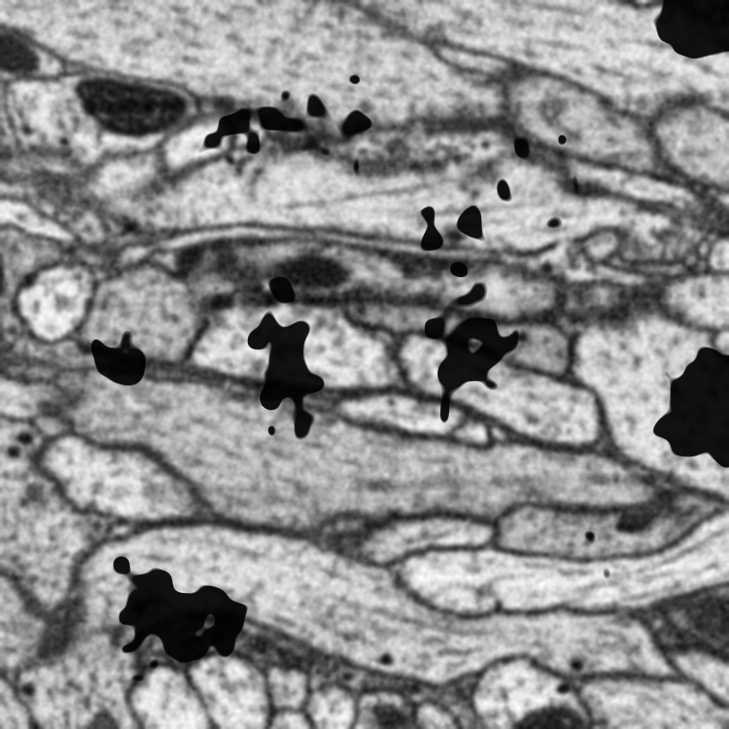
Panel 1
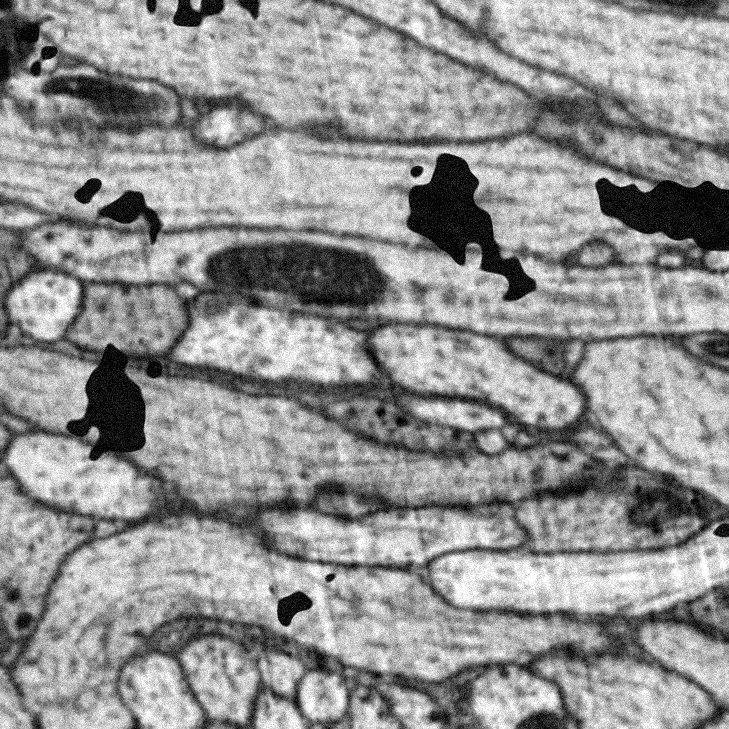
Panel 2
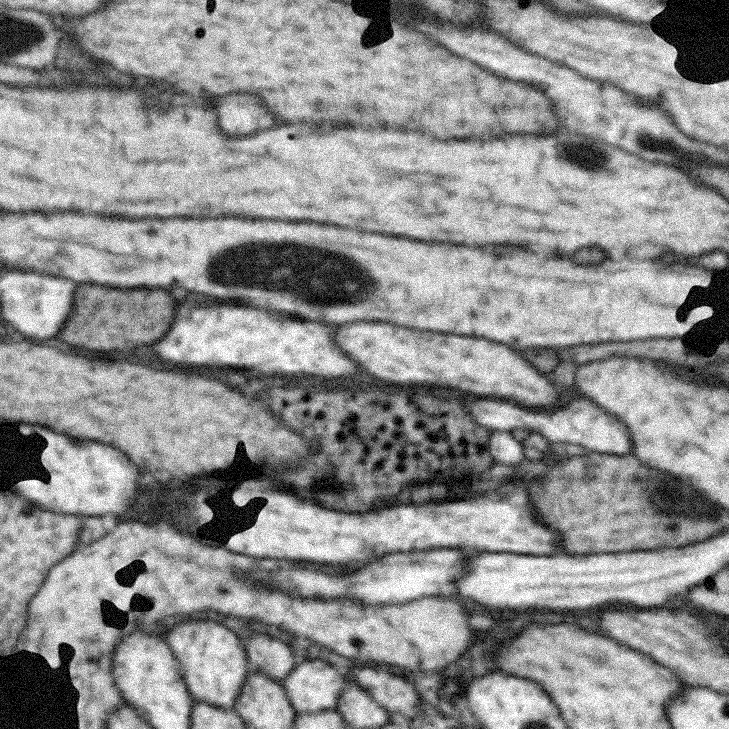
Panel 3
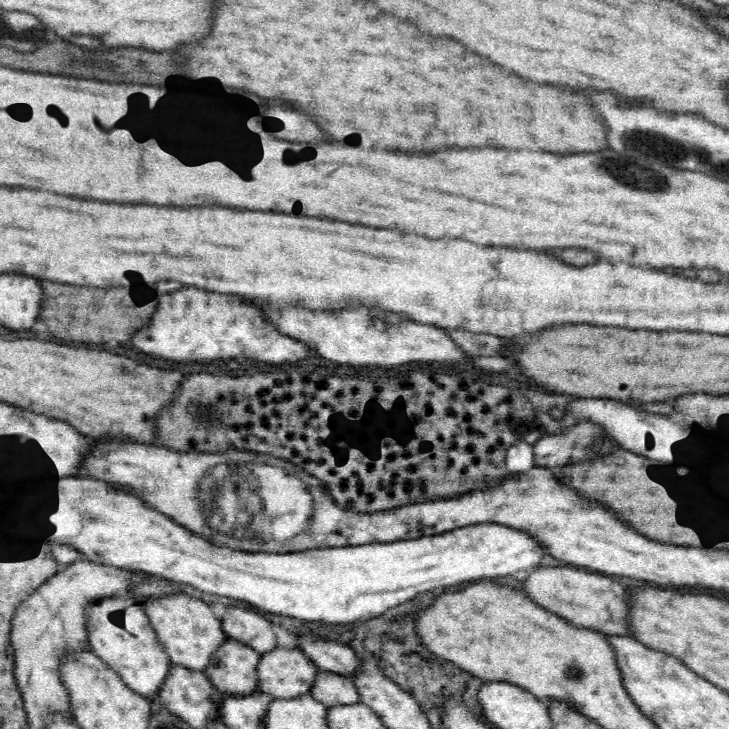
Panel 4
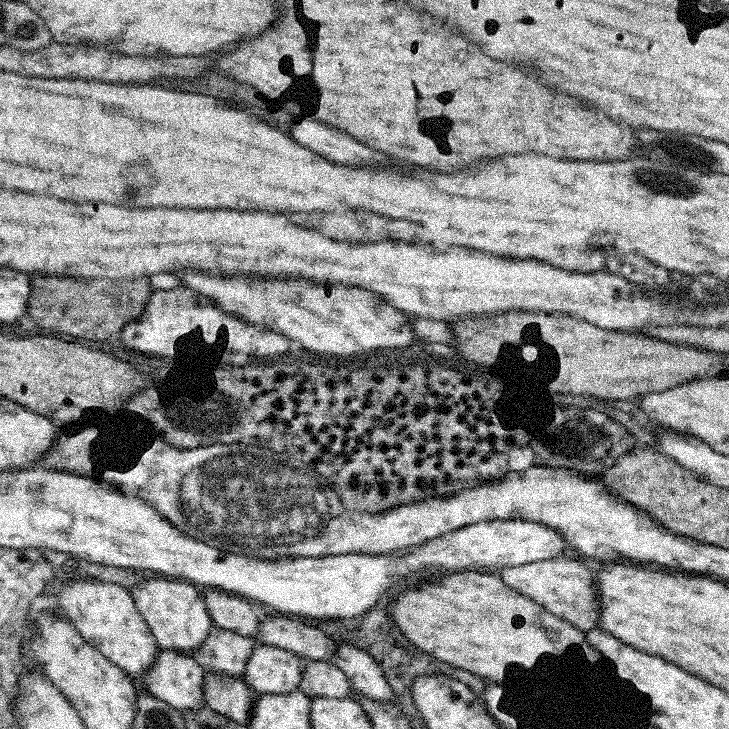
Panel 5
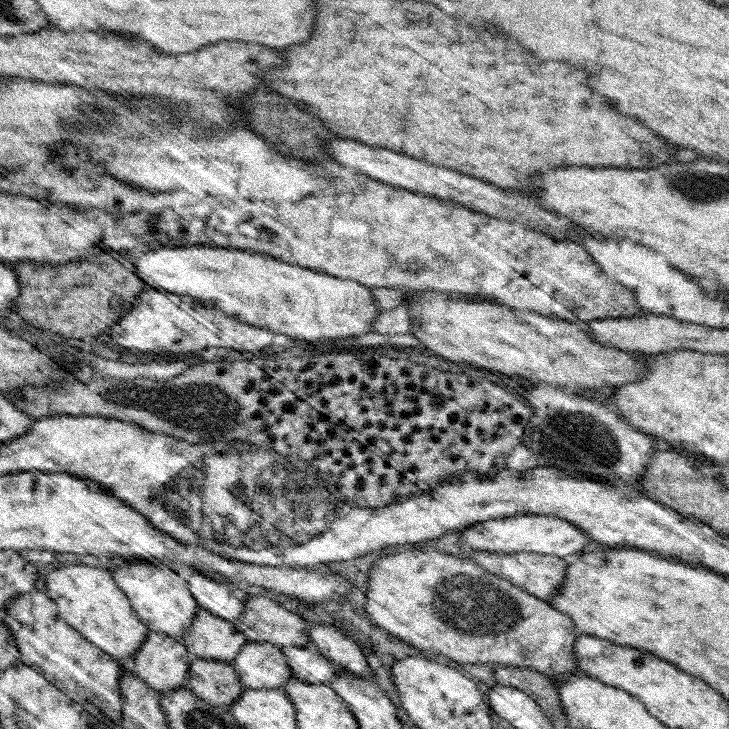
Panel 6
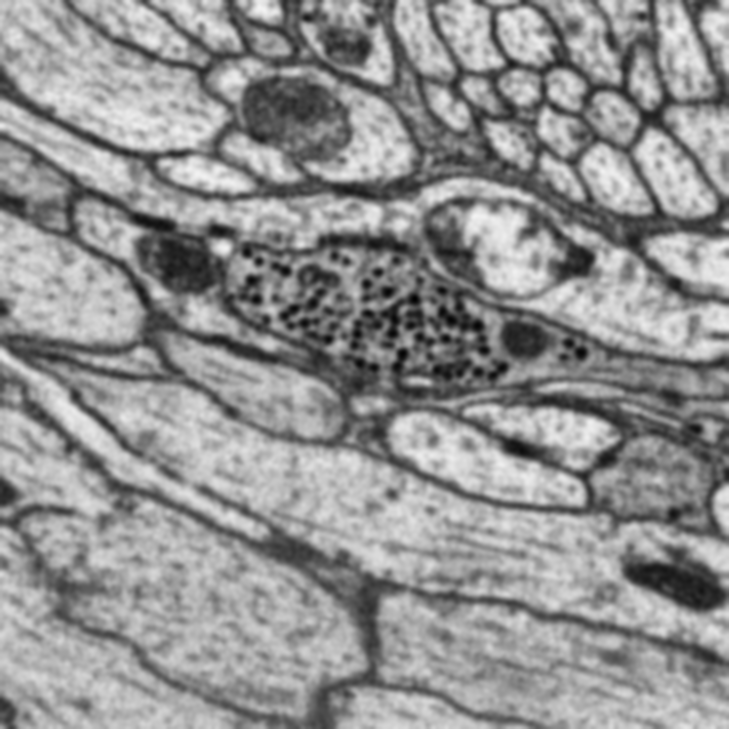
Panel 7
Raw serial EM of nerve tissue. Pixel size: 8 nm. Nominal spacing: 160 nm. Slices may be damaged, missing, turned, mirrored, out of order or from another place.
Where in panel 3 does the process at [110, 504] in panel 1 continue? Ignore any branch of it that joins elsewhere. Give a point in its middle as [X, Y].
[61, 475]

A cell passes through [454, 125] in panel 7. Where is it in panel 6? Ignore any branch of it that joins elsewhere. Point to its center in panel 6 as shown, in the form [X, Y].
[342, 651]

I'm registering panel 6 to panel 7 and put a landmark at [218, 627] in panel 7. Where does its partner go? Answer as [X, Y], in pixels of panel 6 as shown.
[473, 84]

